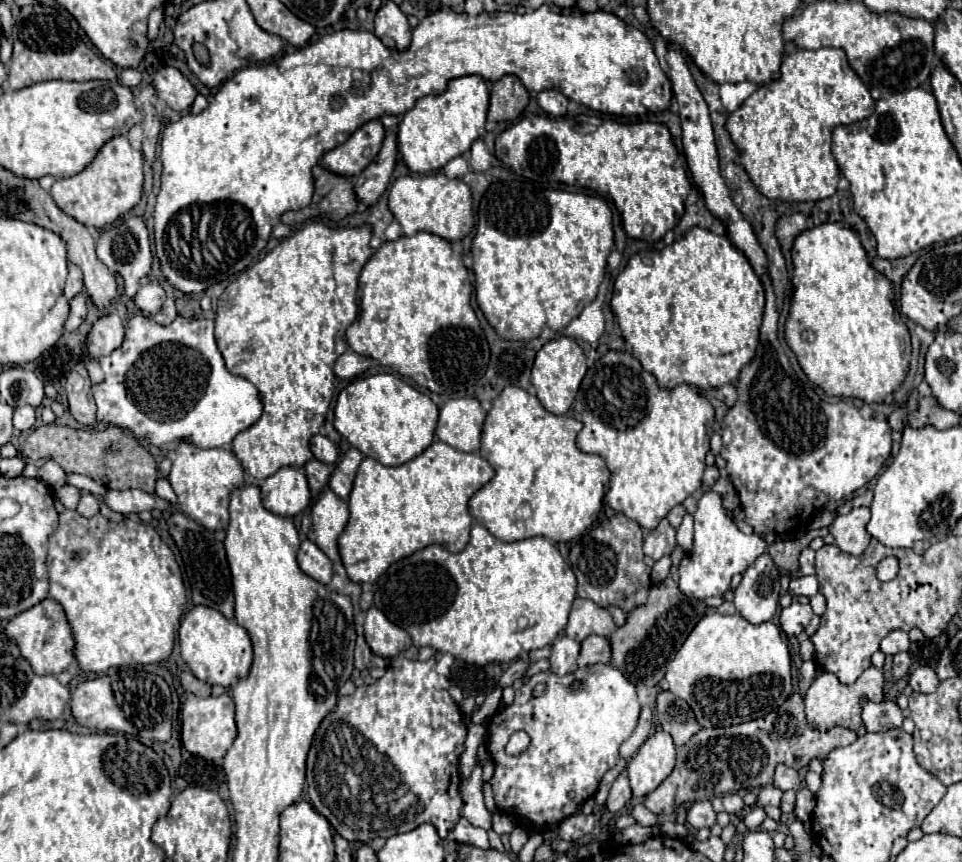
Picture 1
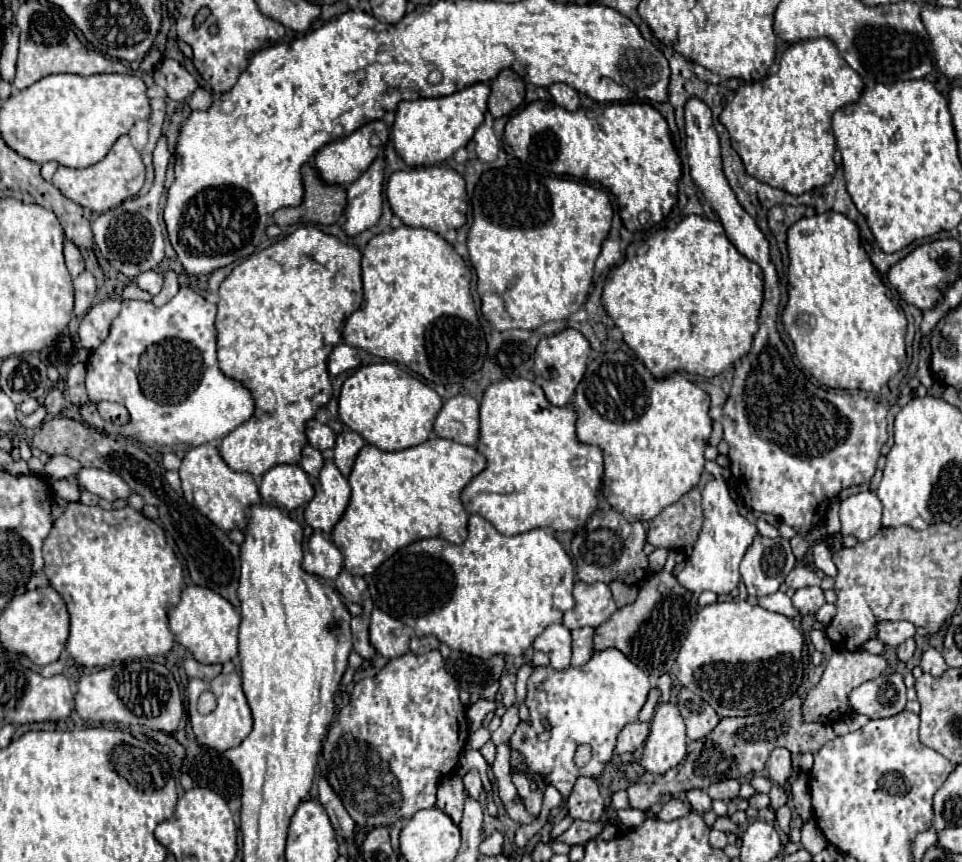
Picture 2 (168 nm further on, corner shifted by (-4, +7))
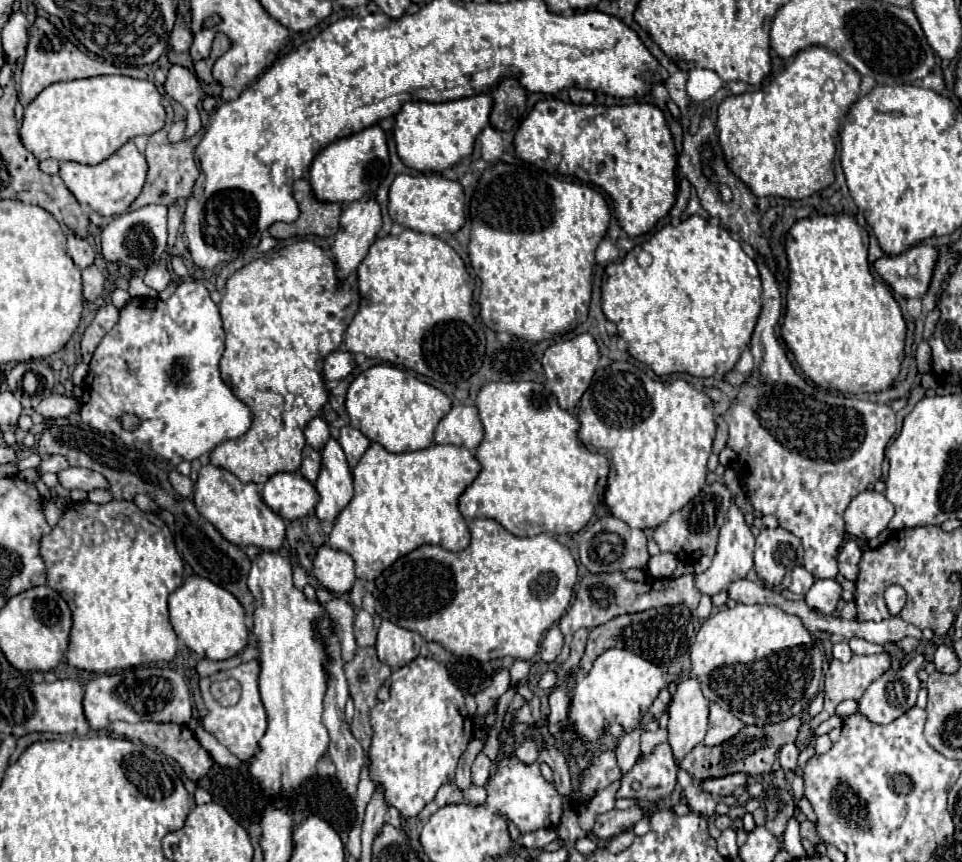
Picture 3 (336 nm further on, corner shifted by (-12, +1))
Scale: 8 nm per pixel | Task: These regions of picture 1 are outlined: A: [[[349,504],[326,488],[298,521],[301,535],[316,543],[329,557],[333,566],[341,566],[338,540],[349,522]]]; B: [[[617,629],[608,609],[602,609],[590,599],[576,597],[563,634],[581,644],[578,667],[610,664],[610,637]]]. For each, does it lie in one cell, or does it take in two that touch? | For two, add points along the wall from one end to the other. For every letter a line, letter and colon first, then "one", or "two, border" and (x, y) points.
A: one
B: two, border (609, 638), (599, 634), (591, 634), (580, 643)

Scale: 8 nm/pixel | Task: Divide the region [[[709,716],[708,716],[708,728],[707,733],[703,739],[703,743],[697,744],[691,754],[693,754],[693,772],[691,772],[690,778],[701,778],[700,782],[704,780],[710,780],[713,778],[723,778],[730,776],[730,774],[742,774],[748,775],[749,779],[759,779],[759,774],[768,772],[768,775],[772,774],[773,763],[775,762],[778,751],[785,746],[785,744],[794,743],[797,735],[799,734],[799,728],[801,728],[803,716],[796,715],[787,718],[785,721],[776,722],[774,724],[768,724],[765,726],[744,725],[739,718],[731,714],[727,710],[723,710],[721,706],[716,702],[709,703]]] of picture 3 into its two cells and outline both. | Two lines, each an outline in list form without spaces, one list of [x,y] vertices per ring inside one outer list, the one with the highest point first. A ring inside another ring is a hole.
[[[710,702],[708,708],[708,728],[702,744],[706,744],[706,746],[722,744],[743,729],[743,722],[731,712],[723,710],[716,702]]]
[[[796,715],[785,721],[765,726],[744,725],[738,734],[730,740],[725,740],[722,744],[715,746],[697,744],[691,751],[693,754],[693,766],[691,766],[693,772],[691,772],[690,778],[701,778],[700,782],[704,782],[704,780],[723,778],[739,772],[748,775],[749,779],[759,779],[761,778],[759,774],[763,774],[763,772],[768,772],[768,775],[771,775],[778,751],[785,744],[796,741],[803,720],[803,716]]]

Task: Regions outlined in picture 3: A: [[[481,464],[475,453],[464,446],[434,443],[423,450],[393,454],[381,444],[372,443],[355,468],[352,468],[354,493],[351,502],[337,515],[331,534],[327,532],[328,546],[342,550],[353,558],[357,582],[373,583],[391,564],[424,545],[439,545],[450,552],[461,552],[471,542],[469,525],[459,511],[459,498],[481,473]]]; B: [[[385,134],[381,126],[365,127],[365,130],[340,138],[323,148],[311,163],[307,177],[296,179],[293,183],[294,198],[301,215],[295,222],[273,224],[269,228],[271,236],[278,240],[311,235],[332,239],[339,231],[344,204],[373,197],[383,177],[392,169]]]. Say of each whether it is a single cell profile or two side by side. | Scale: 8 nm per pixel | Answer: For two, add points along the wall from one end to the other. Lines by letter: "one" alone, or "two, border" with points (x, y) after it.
A: one
B: two, border (307, 177), (312, 192), (318, 199), (337, 201), (343, 204)

